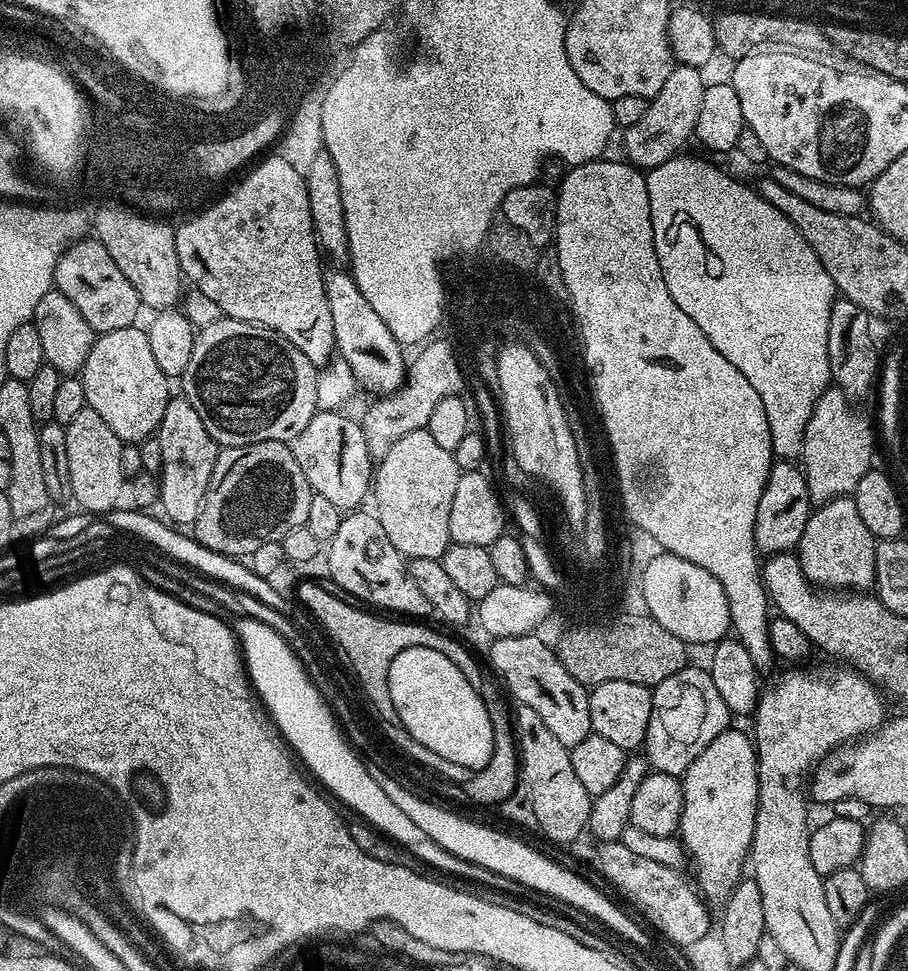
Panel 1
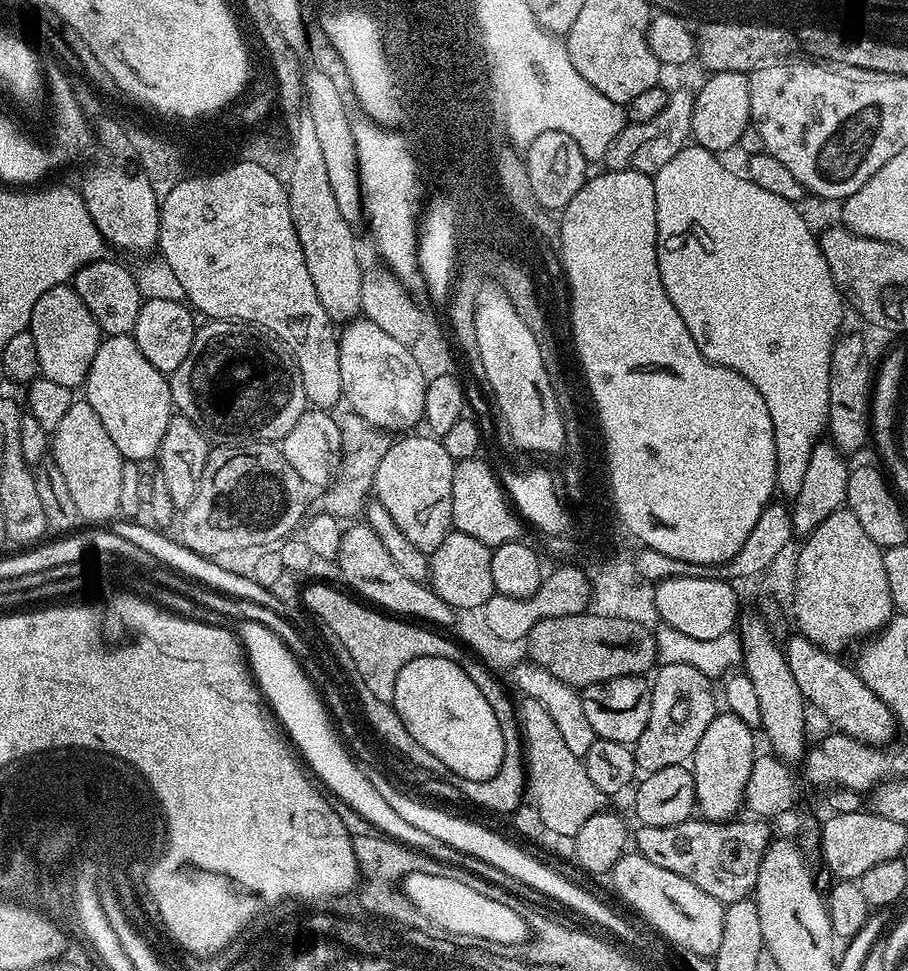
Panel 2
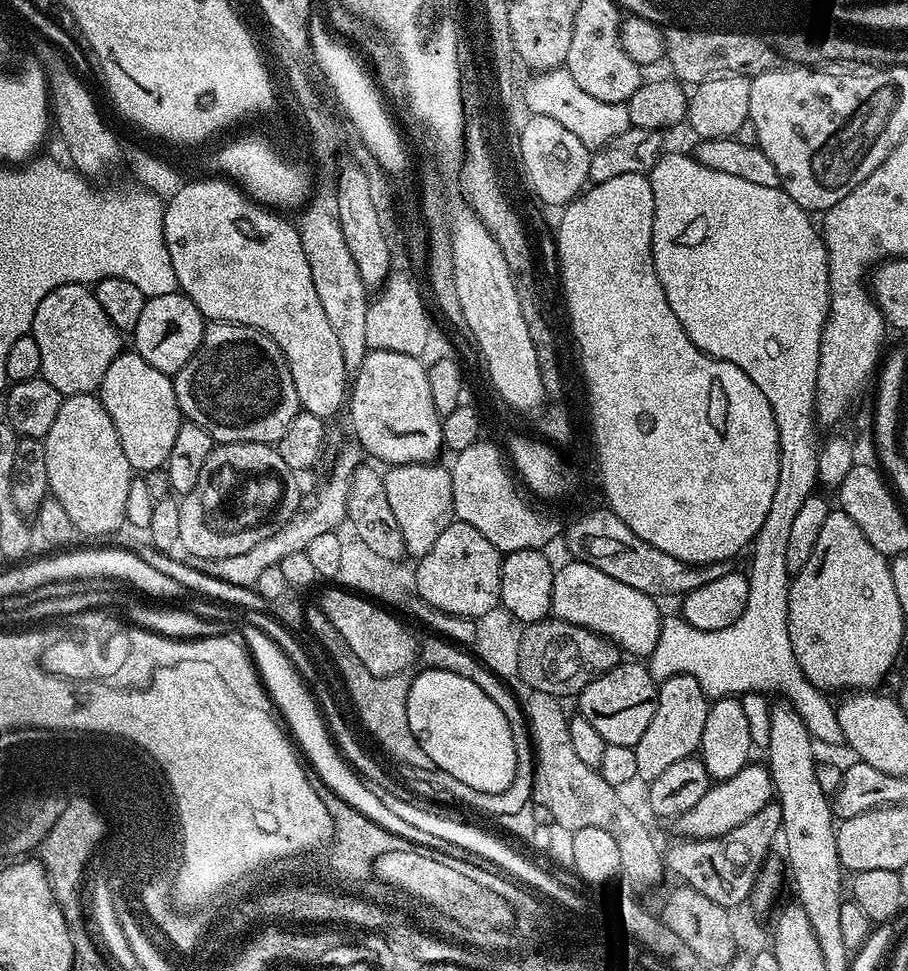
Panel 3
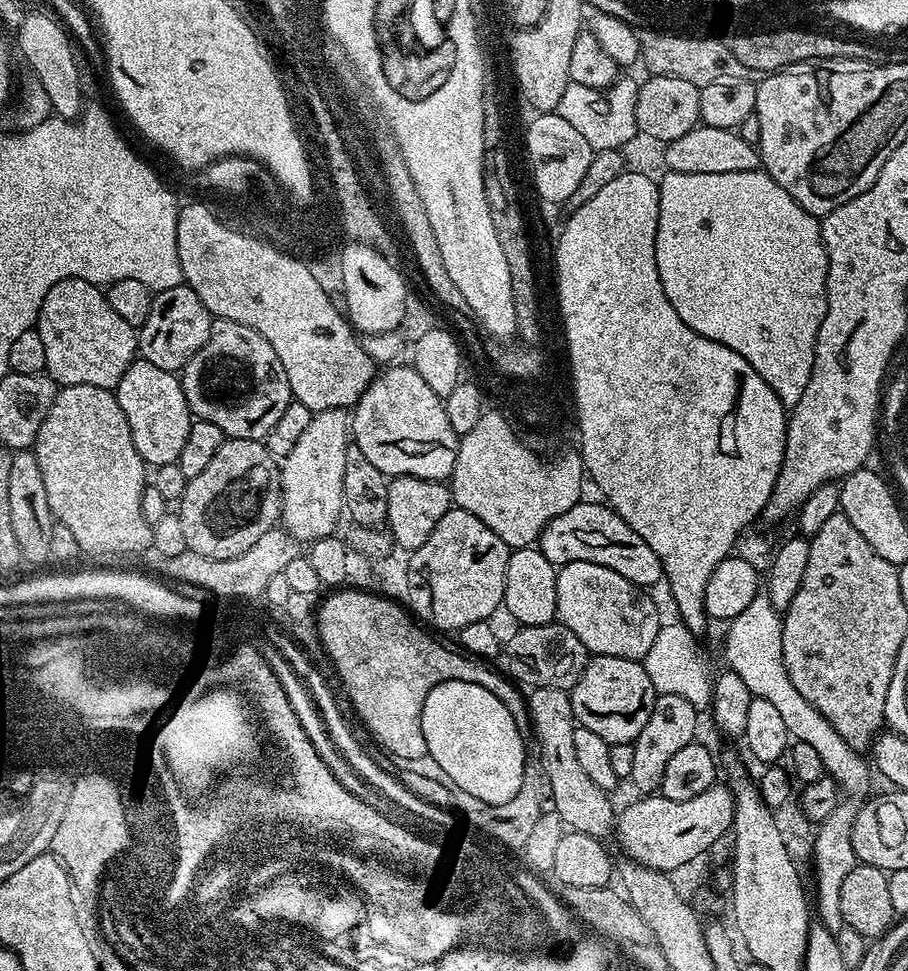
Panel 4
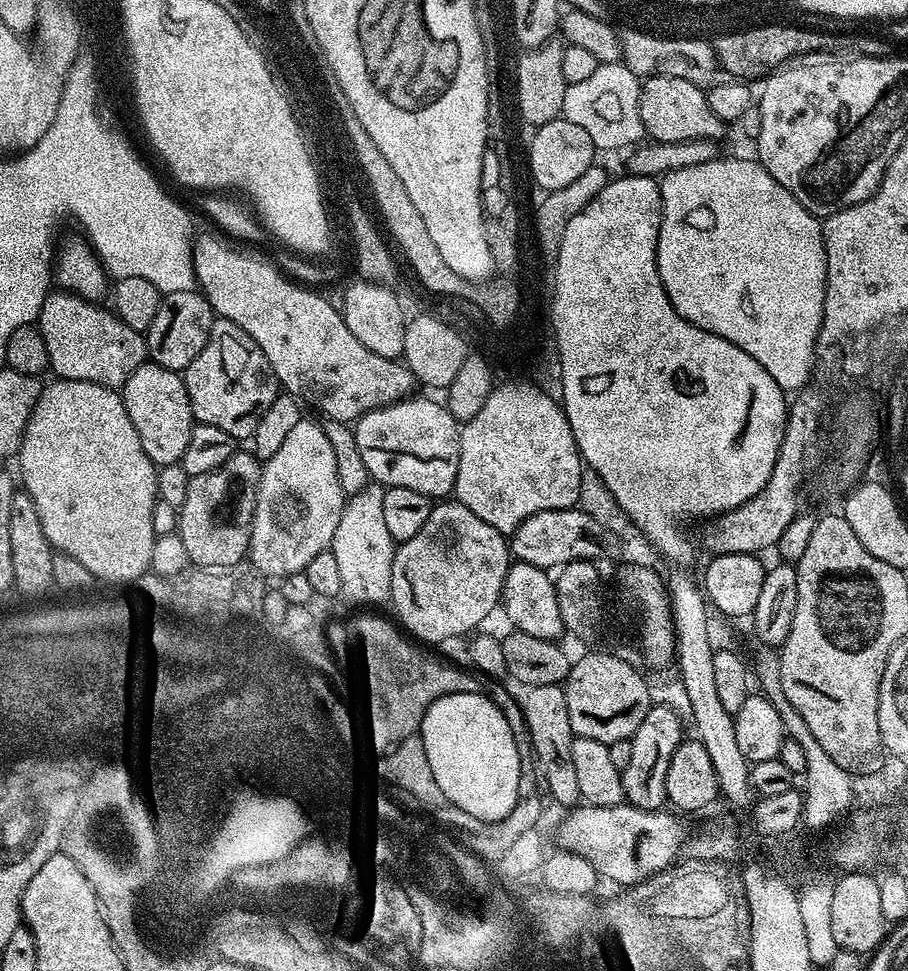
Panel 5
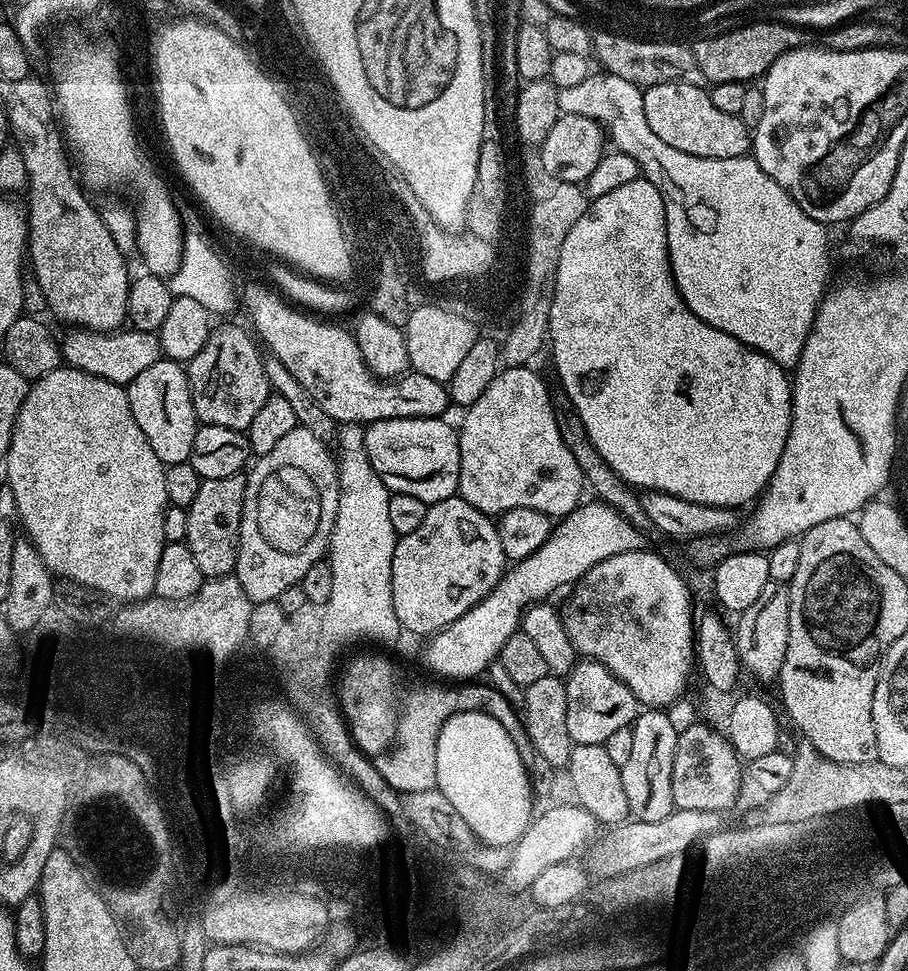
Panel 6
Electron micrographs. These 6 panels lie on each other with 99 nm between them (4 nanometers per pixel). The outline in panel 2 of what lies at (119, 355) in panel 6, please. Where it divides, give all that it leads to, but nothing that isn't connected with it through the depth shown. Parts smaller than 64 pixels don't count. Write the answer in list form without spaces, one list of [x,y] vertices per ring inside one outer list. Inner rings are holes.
[[[59,284],[46,290],[46,294],[34,302],[30,331],[34,343],[38,345],[40,376],[50,382],[58,382],[58,386],[79,389],[88,377],[102,339],[98,322],[94,322],[94,314],[86,310],[86,302],[82,302],[82,298],[78,298],[68,284]]]

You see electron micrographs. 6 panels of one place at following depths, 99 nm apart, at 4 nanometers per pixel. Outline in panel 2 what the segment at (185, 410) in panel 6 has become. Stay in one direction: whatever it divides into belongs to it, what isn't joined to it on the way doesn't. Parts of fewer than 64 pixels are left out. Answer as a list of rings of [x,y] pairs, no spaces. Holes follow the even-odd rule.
[[[135,335],[101,339],[82,385],[82,396],[106,426],[106,434],[110,434],[125,461],[145,462],[159,453],[166,426],[170,426],[174,415],[172,386],[169,377],[150,366],[146,354],[138,350]]]

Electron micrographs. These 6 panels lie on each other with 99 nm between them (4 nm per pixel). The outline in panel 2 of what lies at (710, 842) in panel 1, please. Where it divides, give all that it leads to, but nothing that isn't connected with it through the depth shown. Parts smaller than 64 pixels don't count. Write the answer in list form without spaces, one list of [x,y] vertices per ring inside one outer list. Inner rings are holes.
[[[721,711],[706,726],[702,742],[698,742],[696,753],[692,755],[690,767],[696,783],[696,808],[703,819],[711,822],[727,822],[737,815],[744,804],[744,791],[752,773],[752,763],[758,749],[753,729],[742,722],[733,712]]]

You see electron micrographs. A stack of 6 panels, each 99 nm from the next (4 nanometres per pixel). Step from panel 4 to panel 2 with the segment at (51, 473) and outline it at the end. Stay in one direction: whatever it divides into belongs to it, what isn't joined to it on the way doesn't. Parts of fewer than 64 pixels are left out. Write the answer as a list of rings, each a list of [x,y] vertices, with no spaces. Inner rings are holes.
[[[73,399],[70,410],[66,410],[62,422],[58,422],[55,432],[50,436],[50,458],[58,462],[58,470],[62,470],[62,478],[66,478],[66,487],[74,497],[74,506],[78,506],[81,521],[108,522],[119,513],[122,466],[126,461],[87,400]]]

